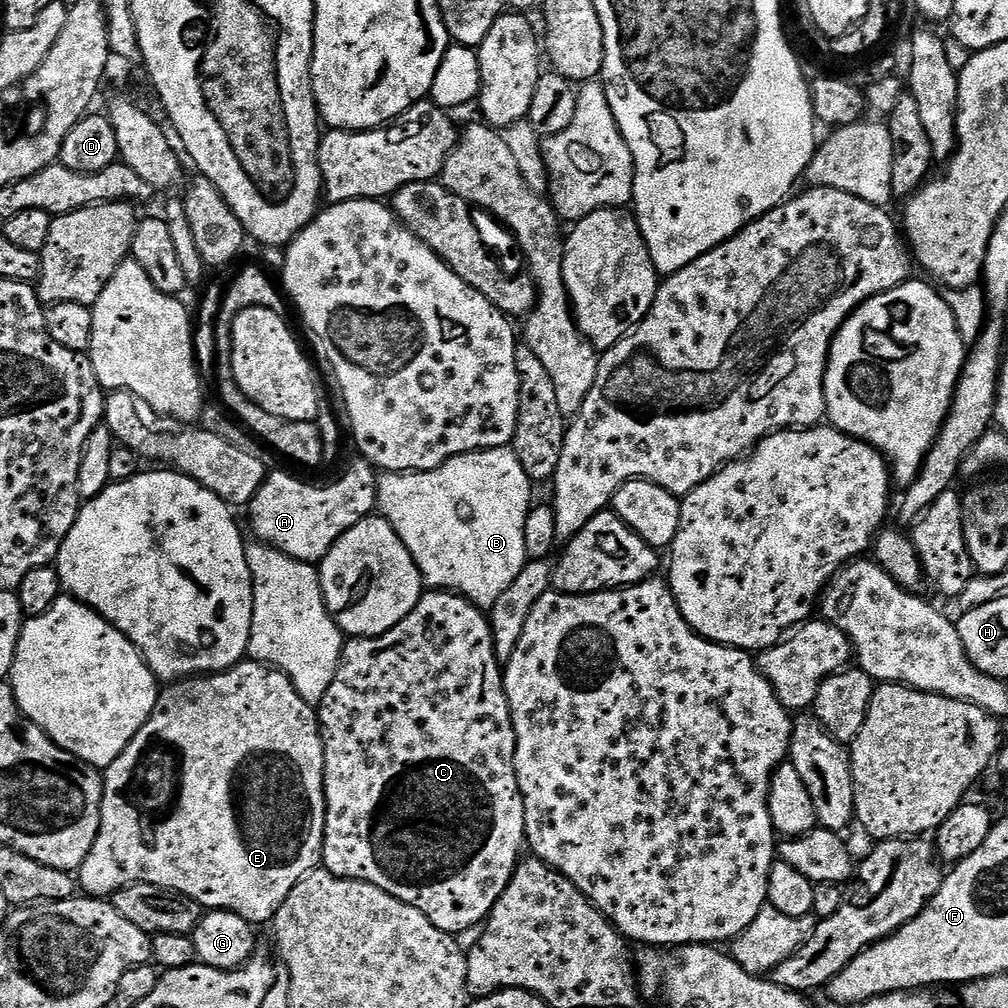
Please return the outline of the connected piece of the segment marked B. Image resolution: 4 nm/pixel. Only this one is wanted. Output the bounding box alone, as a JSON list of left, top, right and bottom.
[376,447,534,610]

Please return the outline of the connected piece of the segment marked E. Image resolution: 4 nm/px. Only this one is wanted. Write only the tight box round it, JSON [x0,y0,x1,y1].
[78,662,326,926]

